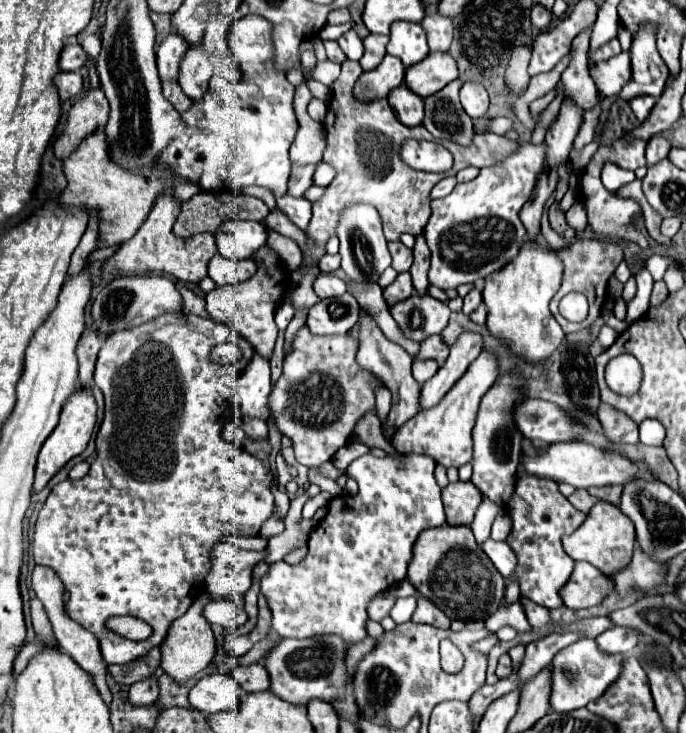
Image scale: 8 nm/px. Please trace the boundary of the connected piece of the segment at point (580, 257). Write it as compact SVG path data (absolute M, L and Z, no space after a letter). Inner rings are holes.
M579 239L573 245L569 245L567 249L559 251L559 257L563 261L563 265L565 265L563 285L561 285L559 293L556 293L551 300L549 309L567 335L573 333L573 331L589 327L597 319L597 315L599 315L599 311L601 311L601 307L603 307L603 303L607 299L607 281L613 275L613 271L617 269L617 265L623 261L623 249L621 249L619 243L611 243L611 241L605 241L605 239ZM571 291L579 291L589 299L589 315L587 315L587 319L583 323L569 323L559 313L558 306L561 297L565 297Z

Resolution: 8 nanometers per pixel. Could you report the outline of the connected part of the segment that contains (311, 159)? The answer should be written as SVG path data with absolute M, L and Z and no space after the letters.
M305 83L299 85L295 93L295 113L299 121L297 137L291 145L291 161L293 163L315 163L321 161L325 147L325 131L323 125L313 121L307 113L307 103L311 101L311 91Z

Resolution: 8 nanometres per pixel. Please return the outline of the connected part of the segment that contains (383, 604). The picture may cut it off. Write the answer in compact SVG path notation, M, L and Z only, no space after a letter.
M375 595L375 597L369 601L369 605L367 605L367 615L369 615L369 619L373 619L373 621L381 621L385 615L389 615L393 603L395 603L393 597L389 599L389 597Z

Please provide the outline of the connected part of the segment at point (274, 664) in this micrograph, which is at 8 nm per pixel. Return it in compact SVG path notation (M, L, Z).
M317 635L311 639L281 639L281 643L273 647L265 659L265 667L271 677L271 691L277 697L295 705L307 705L311 699L323 699L327 703L341 699L345 695L345 683L347 683L345 655L347 655L347 643L339 635Z

